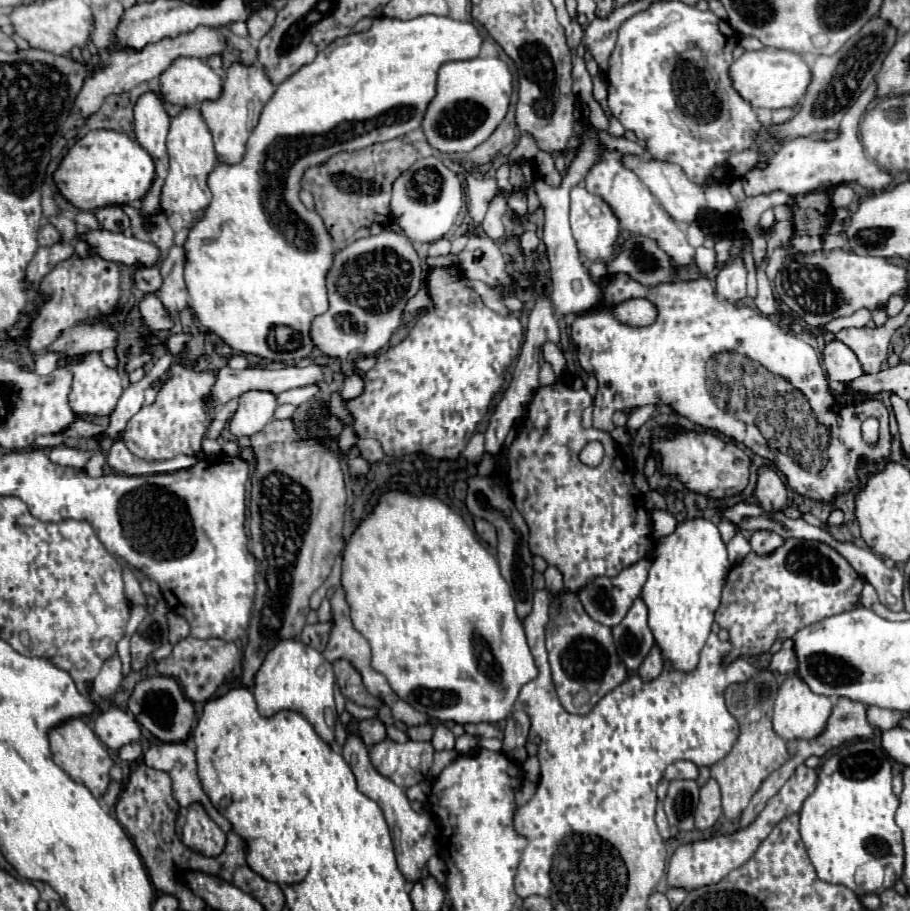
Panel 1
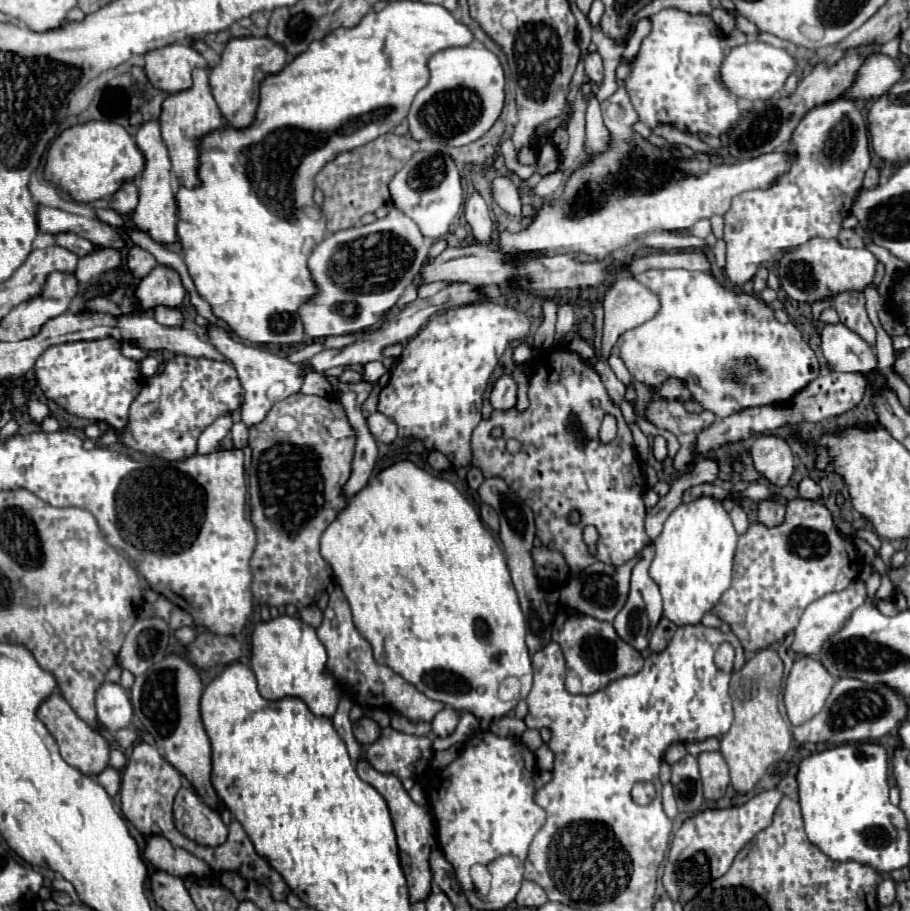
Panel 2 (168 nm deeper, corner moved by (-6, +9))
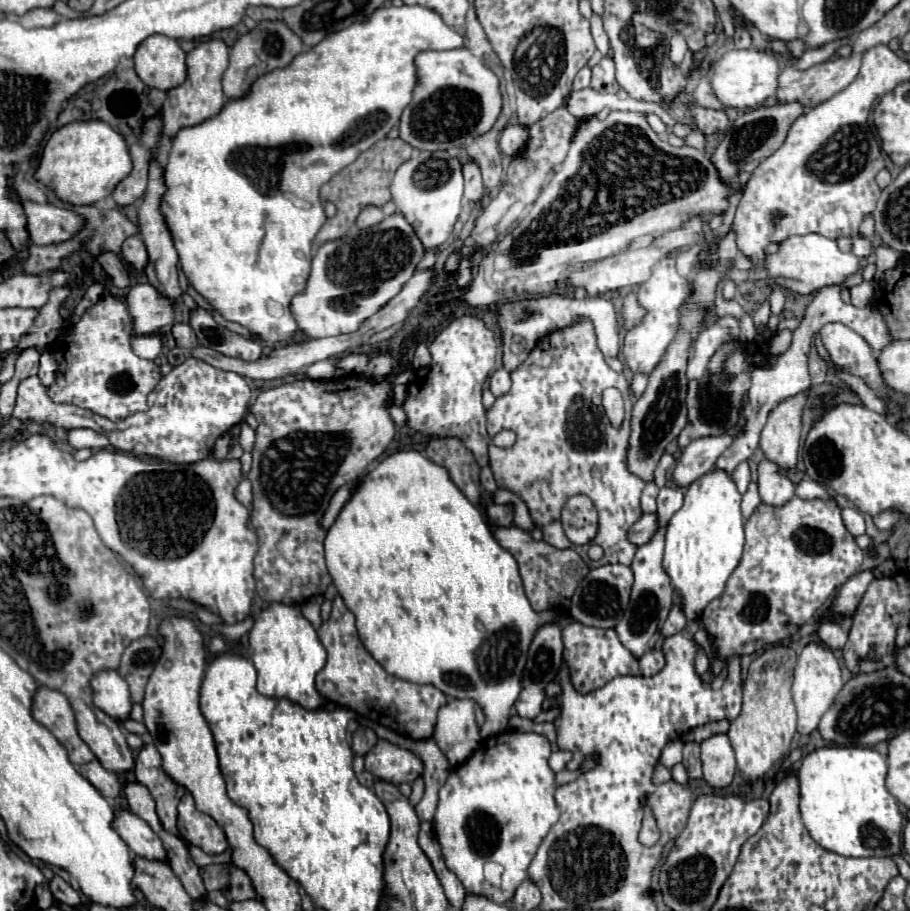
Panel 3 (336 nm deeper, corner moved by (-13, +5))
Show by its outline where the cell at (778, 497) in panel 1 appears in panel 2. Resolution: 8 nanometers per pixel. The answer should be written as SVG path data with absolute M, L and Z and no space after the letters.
M759 437L751 447L755 469L775 487L785 487L793 473L793 453L787 441L777 437Z

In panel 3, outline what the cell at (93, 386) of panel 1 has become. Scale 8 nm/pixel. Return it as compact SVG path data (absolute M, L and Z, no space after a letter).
M106 295L94 303L72 331L52 343L58 361L56 381L50 387L50 397L56 403L72 403L76 407L90 409L110 421L124 419L132 413L148 409L146 397L162 379L160 365L148 359L140 359L132 351L132 317L126 305Z

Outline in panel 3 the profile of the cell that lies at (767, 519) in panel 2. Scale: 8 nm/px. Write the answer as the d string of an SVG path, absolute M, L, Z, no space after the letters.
M762 459L758 463L758 487L764 503L780 507L794 497L794 485L786 473L772 461Z

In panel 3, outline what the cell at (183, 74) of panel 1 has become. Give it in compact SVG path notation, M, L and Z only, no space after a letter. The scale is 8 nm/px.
M152 35L136 49L134 69L148 87L170 91L186 79L186 53L174 39Z

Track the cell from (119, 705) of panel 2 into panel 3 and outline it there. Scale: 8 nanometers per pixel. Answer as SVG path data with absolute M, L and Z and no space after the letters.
M100 671L90 679L92 699L98 709L116 721L124 721L130 715L132 701L128 683L118 675L118 671Z

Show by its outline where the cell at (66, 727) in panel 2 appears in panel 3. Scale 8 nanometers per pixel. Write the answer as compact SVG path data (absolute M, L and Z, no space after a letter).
M40 685L32 701L32 717L44 725L60 741L60 745L64 745L64 749L68 749L72 765L84 765L94 759L94 753L78 735L74 711L64 693Z

